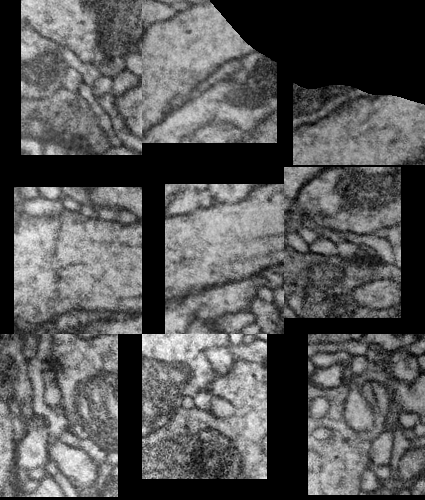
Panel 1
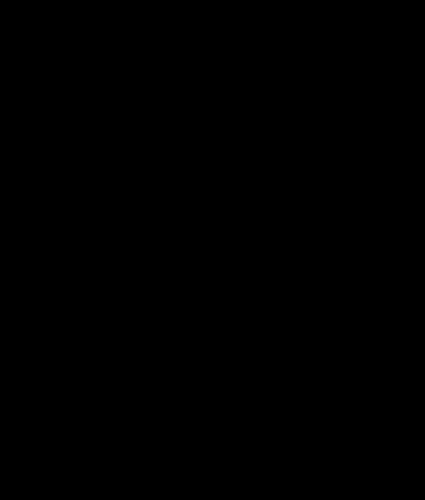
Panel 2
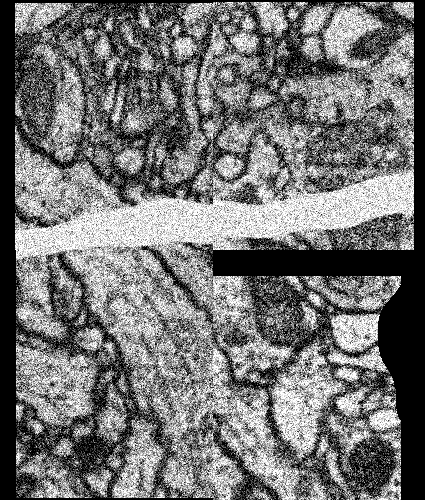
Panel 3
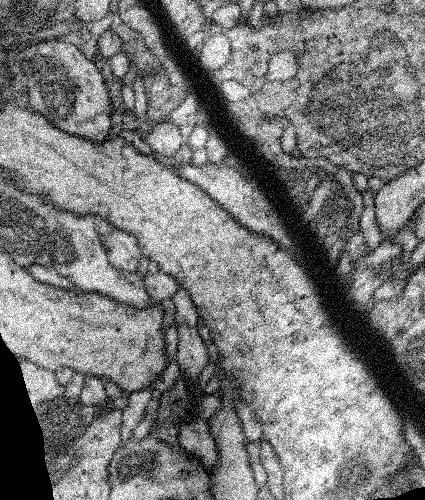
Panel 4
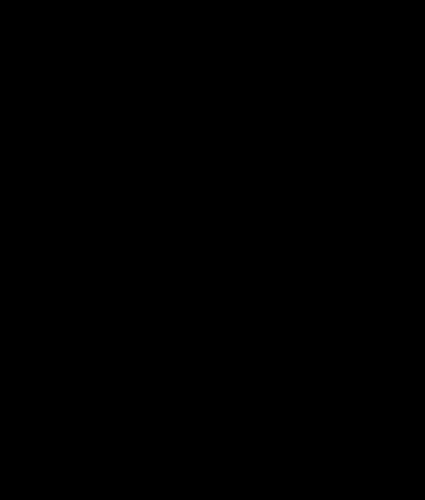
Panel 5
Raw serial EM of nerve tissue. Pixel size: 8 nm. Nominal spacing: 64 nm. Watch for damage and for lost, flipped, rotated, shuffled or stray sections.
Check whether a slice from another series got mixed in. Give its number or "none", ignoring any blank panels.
none

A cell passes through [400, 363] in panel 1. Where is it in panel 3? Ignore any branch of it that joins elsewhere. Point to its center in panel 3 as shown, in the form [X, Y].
[181, 50]

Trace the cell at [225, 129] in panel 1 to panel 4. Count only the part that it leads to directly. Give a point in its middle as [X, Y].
[123, 251]

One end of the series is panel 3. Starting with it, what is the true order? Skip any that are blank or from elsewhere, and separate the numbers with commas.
3, 4, 1

